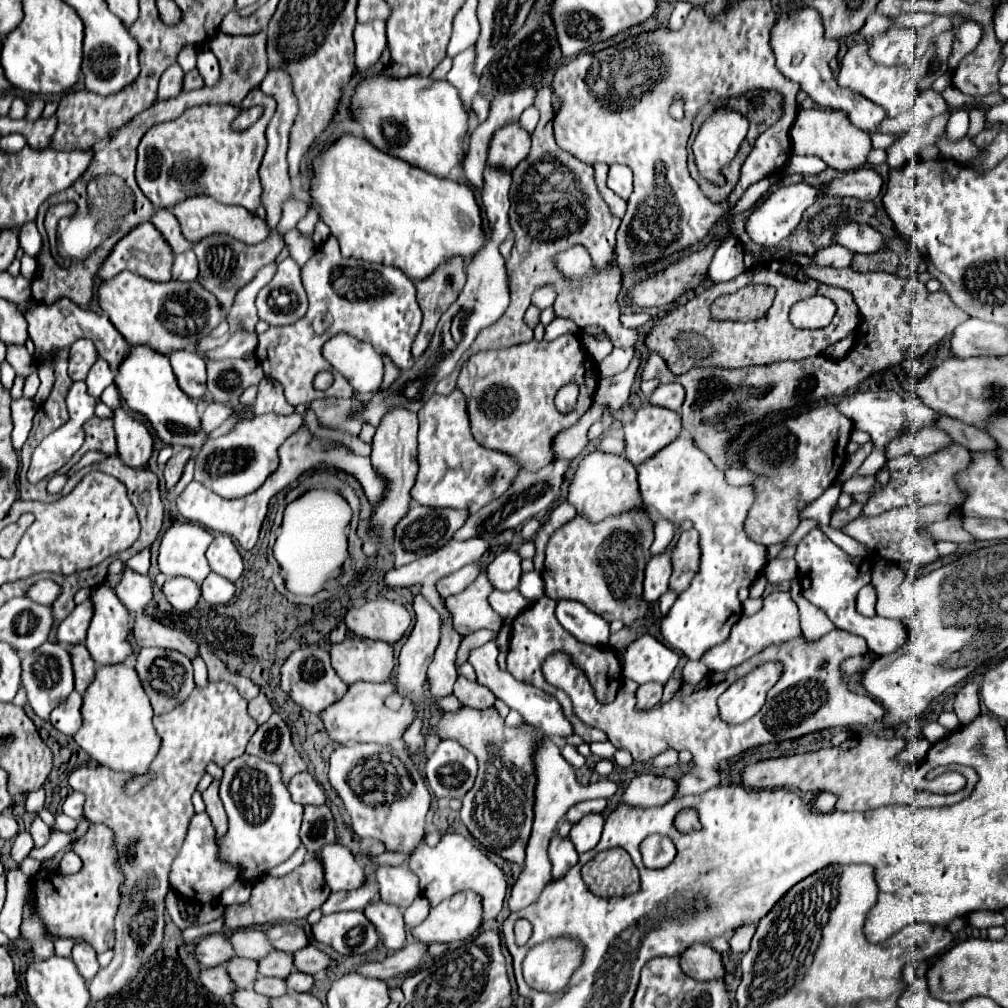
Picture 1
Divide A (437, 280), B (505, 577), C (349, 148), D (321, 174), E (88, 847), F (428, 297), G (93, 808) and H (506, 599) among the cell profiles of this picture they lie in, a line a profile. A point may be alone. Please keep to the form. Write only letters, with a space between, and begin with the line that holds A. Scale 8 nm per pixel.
A F
B
C D
E
G
H

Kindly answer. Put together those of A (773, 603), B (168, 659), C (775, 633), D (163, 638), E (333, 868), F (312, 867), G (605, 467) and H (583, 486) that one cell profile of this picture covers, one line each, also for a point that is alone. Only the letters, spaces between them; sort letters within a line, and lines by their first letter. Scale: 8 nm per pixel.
A C
B
D
E
F
G H

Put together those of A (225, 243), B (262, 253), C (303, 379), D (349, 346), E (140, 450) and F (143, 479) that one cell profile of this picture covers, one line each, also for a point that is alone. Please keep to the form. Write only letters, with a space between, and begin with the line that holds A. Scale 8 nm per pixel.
A B
C
D
E
F

